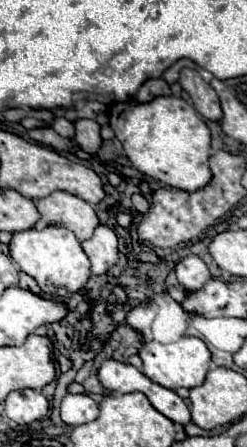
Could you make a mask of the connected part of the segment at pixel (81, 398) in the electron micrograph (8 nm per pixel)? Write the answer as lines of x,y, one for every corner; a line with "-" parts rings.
67,393
61,401
61,419
67,425
83,425
99,417
99,405
85,393

